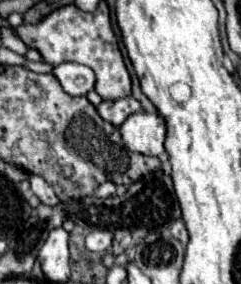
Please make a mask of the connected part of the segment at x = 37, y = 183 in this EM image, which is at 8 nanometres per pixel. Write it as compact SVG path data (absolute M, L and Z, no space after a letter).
M31 175L29 183L31 183L31 191L33 191L45 205L49 205L49 207L57 207L57 205L61 205L59 197L57 197L55 191L45 183L43 177L39 177L39 175Z

